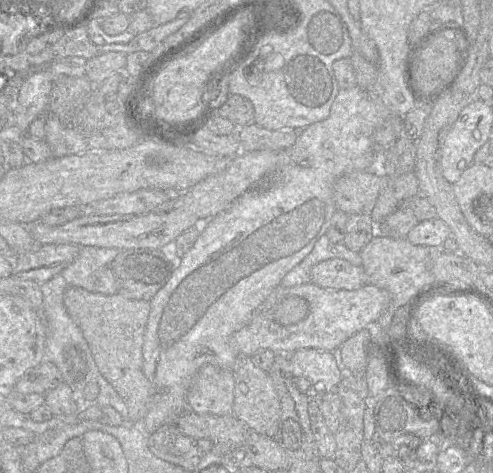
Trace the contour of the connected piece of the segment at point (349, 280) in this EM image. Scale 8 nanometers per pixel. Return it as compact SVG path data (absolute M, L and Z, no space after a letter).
M331 258L319 262L312 267L310 282L330 290L356 290L369 283L362 266L355 266L345 259Z

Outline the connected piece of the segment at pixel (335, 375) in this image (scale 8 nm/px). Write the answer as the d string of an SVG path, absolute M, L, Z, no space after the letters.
M303 348L289 355L289 360L292 382L309 398L336 391L343 376L337 352Z

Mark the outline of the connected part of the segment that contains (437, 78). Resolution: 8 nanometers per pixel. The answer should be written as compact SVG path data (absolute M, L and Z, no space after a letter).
M446 28L434 36L413 56L409 77L415 89L430 94L447 83L464 50L461 30Z

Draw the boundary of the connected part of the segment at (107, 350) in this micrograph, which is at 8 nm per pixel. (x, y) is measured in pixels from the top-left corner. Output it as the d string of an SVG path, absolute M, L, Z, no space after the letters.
M75 286L67 287L63 301L69 316L81 329L100 373L125 401L128 420L131 424L140 424L150 405L162 395L143 372L143 343L150 302L128 299L120 293L90 292Z

